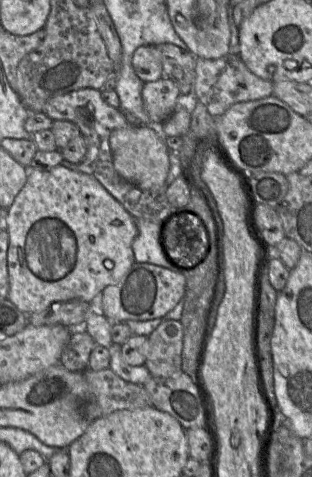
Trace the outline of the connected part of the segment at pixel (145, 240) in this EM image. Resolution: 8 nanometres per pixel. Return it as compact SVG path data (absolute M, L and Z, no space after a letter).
M135 219L138 230L137 236L132 242L132 250L137 263L150 263L167 269L177 270L177 267L169 263L163 256L158 243L159 223L147 220Z

